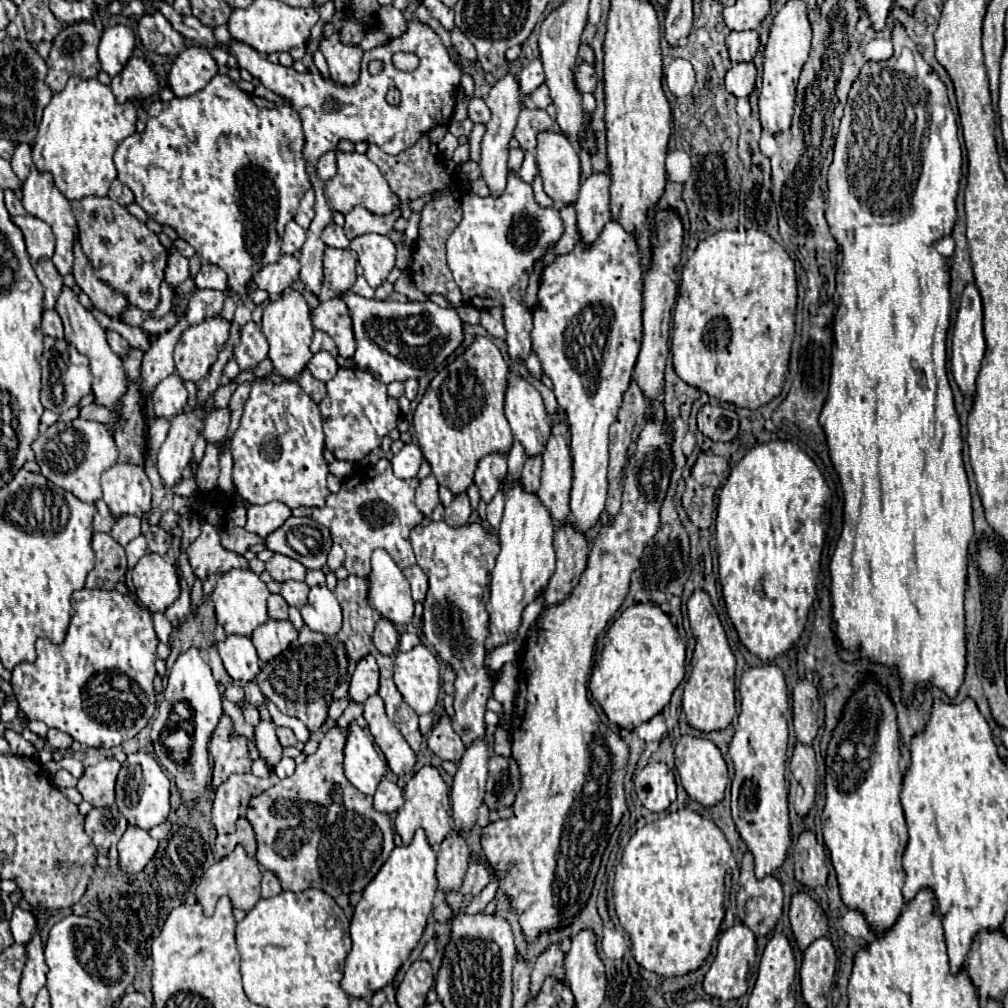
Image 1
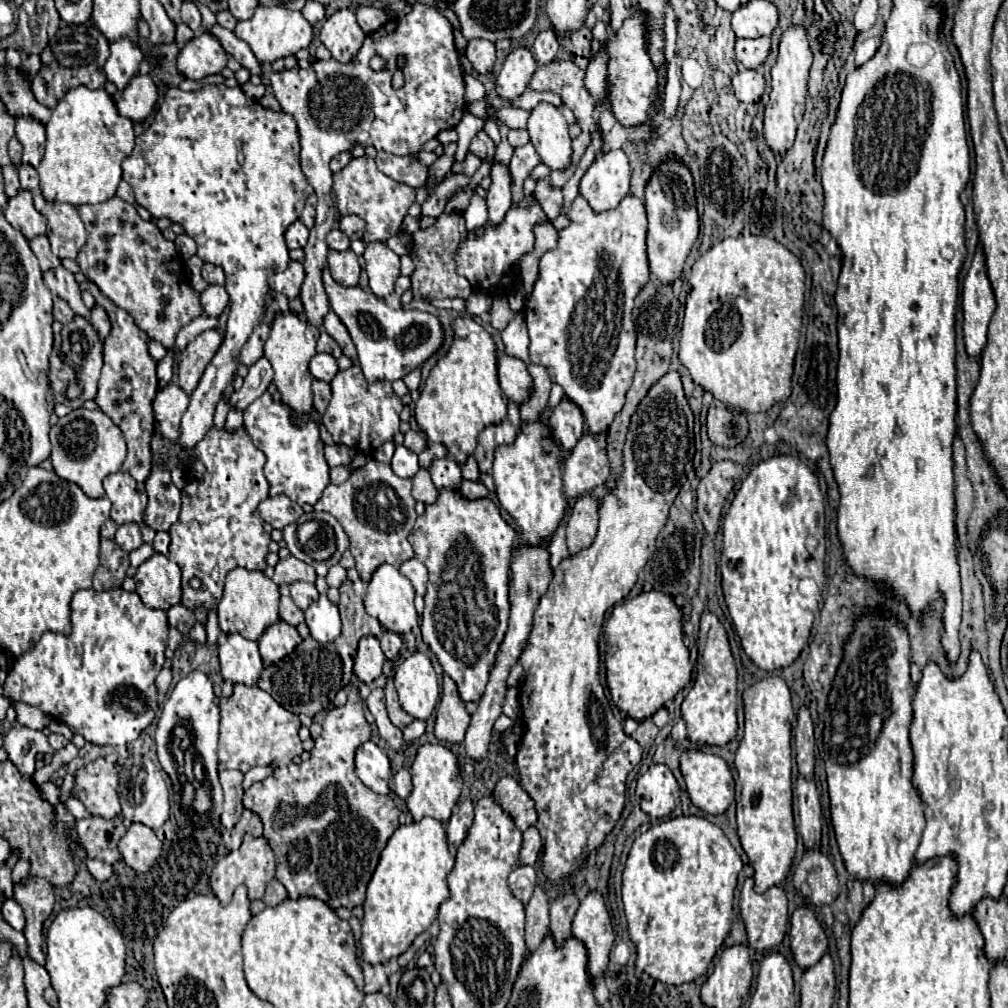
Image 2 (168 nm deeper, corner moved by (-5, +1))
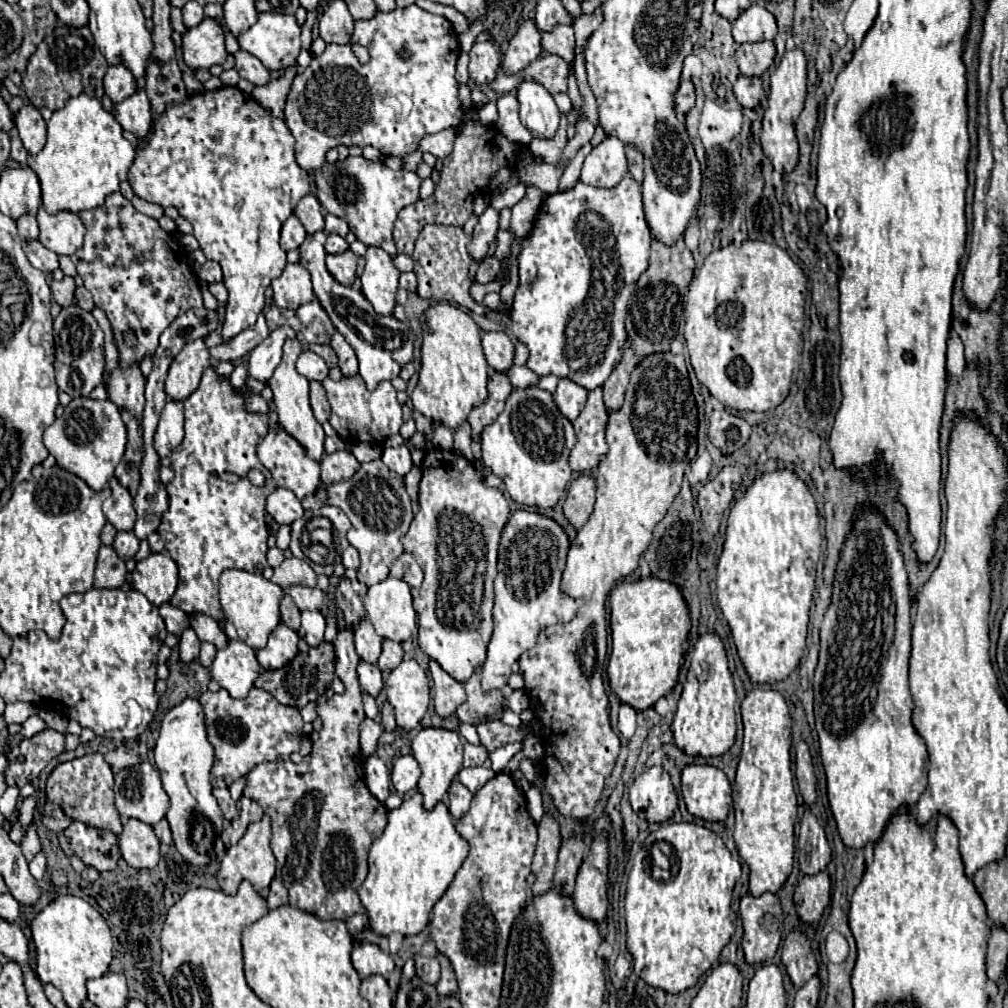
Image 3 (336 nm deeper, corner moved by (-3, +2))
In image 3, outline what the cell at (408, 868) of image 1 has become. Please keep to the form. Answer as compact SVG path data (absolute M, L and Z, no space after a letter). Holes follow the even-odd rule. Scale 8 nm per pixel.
M414 791L398 809L388 811L388 825L382 837L372 843L368 877L358 889L374 933L420 933L428 925L434 903L442 897L442 891L446 891L450 879L454 879L458 867L464 863L468 849L468 841L456 831L444 801L438 801L436 807L428 811L422 805L422 795Z

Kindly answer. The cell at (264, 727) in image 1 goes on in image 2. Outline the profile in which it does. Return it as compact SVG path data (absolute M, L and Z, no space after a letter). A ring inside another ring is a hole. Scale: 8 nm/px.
M268 764L268 766L260 766L258 770L248 770L246 774L244 774L244 788L250 788L252 784L256 784L256 782L262 782L266 776L270 776L274 772L274 766L272 764Z

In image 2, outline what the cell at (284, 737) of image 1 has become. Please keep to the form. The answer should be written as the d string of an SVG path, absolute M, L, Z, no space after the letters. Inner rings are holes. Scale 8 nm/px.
M234 684L230 698L220 700L220 746L218 746L218 770L232 768L248 772L254 766L290 764L294 756L304 752L298 738L300 722L296 714L284 710L270 694L262 692L256 684Z

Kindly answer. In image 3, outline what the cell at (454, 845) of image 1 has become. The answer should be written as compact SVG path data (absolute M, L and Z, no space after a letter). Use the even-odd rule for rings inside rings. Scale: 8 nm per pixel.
M452 781L448 789L448 809L454 819L460 819L468 811L470 801L472 801L472 793L468 791L468 787L464 787L460 781Z

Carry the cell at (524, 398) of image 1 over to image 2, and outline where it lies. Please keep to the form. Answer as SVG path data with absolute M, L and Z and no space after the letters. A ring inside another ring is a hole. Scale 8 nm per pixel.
M506 354L500 356L498 358L498 378L500 378L504 396L516 406L522 406L532 396L534 380L528 374L526 364L522 360L516 360Z

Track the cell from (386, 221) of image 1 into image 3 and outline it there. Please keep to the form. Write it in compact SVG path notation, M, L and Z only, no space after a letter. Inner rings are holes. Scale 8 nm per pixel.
M326 215L326 225L324 225L324 233L336 233L340 237L346 237L348 235L348 223L336 215Z

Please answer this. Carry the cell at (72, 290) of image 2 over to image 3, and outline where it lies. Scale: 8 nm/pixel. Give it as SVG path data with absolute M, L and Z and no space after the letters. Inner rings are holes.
M26 241L24 243L24 253L26 253L28 261L44 273L50 273L50 271L58 269L58 255L52 253L50 249L42 247L40 241Z

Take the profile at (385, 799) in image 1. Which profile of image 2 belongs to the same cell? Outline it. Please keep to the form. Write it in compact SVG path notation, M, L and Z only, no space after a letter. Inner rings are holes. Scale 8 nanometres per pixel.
M400 770L396 776L394 776L394 792L400 796L400 798L406 798L412 790L412 782L410 782L410 772L408 770Z

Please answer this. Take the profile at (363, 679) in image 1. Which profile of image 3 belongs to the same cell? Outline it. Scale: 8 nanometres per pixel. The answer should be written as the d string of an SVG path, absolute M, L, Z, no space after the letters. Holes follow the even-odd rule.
M362 619L354 627L354 643L356 643L356 651L358 651L360 659L364 659L368 663L378 661L378 655L382 651L382 637L376 635L376 631L372 629L372 623L368 619Z

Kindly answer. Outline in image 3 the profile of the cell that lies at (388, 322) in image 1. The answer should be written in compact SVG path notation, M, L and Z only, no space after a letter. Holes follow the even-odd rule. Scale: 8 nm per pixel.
M322 231L308 235L302 241L302 245L298 247L300 265L312 275L312 287L314 287L316 299L320 301L322 309L328 313L328 317L334 323L334 327L338 329L338 333L342 333L344 339L350 343L350 347L356 351L356 357L360 363L360 375L366 381L366 387L370 391L374 391L380 381L392 381L394 377L398 377L400 369L412 361L414 337L406 323L400 323L392 315L378 315L370 307L370 303L362 295L362 291L338 283L326 271L324 241L326 241L326 235Z

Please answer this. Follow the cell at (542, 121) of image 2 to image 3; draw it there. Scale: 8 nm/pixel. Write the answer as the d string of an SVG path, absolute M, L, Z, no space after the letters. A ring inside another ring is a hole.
M524 81L516 91L520 105L520 121L536 137L552 137L558 129L560 111L552 95L538 81Z

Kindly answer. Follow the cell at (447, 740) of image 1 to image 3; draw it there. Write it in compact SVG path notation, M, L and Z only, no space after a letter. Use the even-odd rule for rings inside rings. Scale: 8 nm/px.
M434 659L428 661L428 669L430 669L430 677L434 681L436 713L442 717L456 713L456 707L466 701L462 683L458 683L454 677L450 677Z

